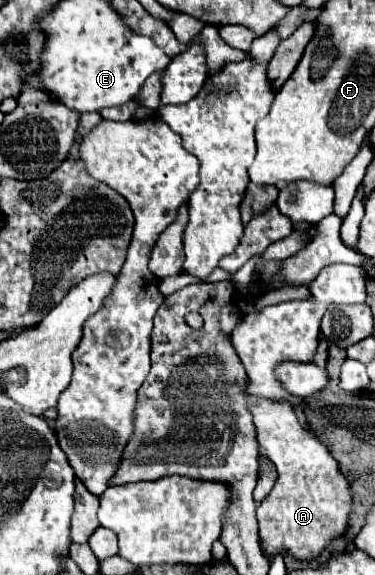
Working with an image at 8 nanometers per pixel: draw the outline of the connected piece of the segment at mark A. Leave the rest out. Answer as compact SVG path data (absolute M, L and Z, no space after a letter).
M247 385L243 387L243 395L257 427L259 449L277 467L277 481L257 507L261 547L265 555L271 557L289 551L297 559L315 559L323 547L347 527L351 511L349 483L327 447L321 445L311 431L301 427L295 407L289 401L249 395Z

